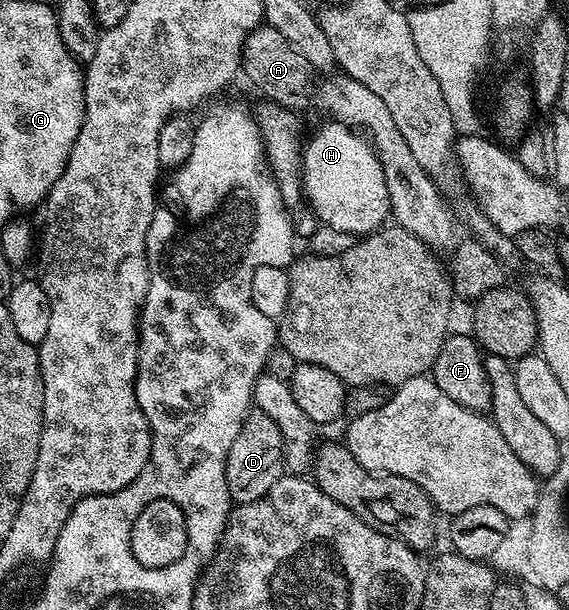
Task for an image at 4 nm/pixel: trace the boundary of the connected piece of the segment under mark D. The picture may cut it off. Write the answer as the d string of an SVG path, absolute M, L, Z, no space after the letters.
M256 408L250 409L239 428L239 436L235 436L235 444L227 452L227 488L229 497L234 503L259 500L286 473L285 441L279 432L279 424L267 416L267 412Z

